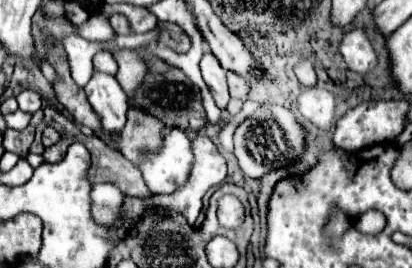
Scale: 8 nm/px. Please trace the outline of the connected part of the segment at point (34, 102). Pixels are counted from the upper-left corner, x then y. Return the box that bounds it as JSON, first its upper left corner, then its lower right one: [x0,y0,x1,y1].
[16,91,42,113]

